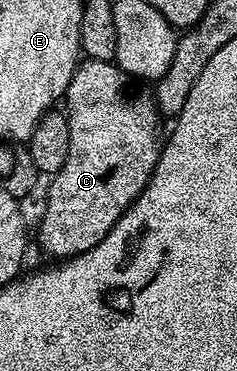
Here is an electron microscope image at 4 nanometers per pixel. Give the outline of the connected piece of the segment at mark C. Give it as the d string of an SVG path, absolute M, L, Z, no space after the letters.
M83 58L74 70L64 96L64 114L70 130L68 157L62 168L49 180L46 208L38 223L38 239L48 254L55 255L55 260L79 255L97 245L114 228L116 221L120 221L122 214L129 209L150 180L160 150L160 112L153 94L142 87L145 86L139 80L126 71L121 71L113 61Z

